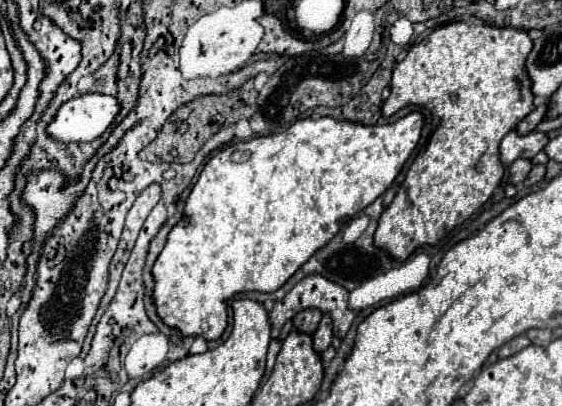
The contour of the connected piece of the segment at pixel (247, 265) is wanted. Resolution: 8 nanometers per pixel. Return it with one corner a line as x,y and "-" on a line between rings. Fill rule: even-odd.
409,113
405,117
401,117
395,123
387,123
387,125
359,125
359,123
349,123
349,121
335,121
331,117
321,117
321,119
299,119
295,121
289,129
285,129
283,133
273,133
273,135
263,135
263,137
255,137
255,139
247,139
241,141
219,153
215,153
205,167
199,173
197,183
193,185
187,201
185,201
185,211
181,221
169,231
167,235
167,243
163,247
163,251
159,253
159,257
153,263
151,275
155,279
155,289
153,289
153,303
157,309
157,315
161,317
161,321
173,329
179,329
185,337
203,337
207,341
211,339
219,339
223,329
227,327
227,301
231,297
235,297
237,293
245,293
245,291
263,291
263,293
271,293
277,291
317,249
321,249
325,243
329,243
329,239
333,239
337,235
337,231
341,231
341,227
345,227
345,223
349,219
353,219
357,213
361,213
369,203
373,203
381,193
387,191
387,187
395,181
395,177
399,175
399,171
403,169
405,161
409,159
411,151
415,149
419,135
423,129
423,115
421,113
-
234,152
248,152
249,159
243,162
234,162
232,154

